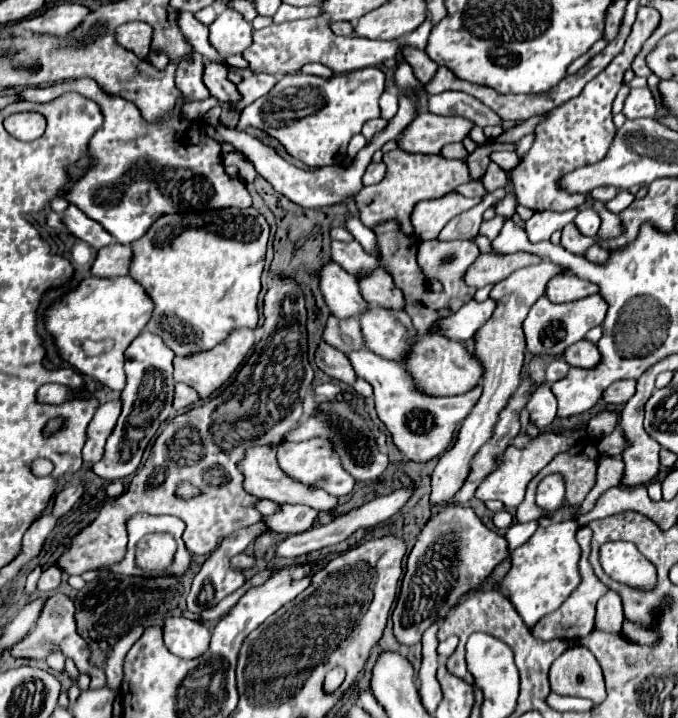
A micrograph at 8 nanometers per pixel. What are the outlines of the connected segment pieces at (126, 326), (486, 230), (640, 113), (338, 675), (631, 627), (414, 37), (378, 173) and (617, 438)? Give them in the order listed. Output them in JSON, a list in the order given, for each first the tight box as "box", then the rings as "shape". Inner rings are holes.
[{"box":[47,276,153,392],"shape":[[[131,276],[119,278],[85,278],[75,290],[61,298],[53,308],[47,310],[47,330],[55,336],[59,354],[63,360],[73,364],[81,374],[93,376],[111,390],[121,392],[125,388],[123,352],[139,336],[153,314],[153,300],[141,284]],[[85,340],[103,342],[103,352],[87,356],[81,348]]]},{"box":[479,216,505,240],"shape":[[[495,216],[495,218],[491,218],[491,220],[483,220],[479,234],[487,236],[489,240],[493,240],[493,238],[501,232],[503,224],[505,224],[505,218],[503,218],[503,216]]]},{"box":[623,88,657,118],"shape":[[[649,88],[631,90],[625,100],[623,114],[627,118],[653,118],[657,114],[657,104],[651,90]]]},{"box":[323,667,345,694],"shape":[[[337,667],[331,670],[325,677],[325,684],[323,684],[323,688],[325,688],[325,692],[327,694],[331,694],[331,692],[335,692],[337,688],[342,684],[345,678],[344,669]]]},{"box":[623,620,659,646],"shape":[[[625,620],[625,622],[623,622],[623,632],[625,632],[625,636],[627,636],[629,640],[633,640],[635,644],[647,644],[647,646],[651,646],[651,644],[655,644],[657,638],[659,638],[655,630],[645,628],[645,626],[641,626],[641,624],[637,624],[637,622],[631,622],[631,620]]]},{"box":[401,18,433,50],"shape":[[[427,18],[417,30],[401,36],[401,42],[403,46],[413,46],[413,48],[419,48],[419,50],[425,50],[425,44],[427,44],[427,38],[429,38],[429,32],[431,32],[433,24],[431,24],[431,18]]]},{"box":[363,162,385,186],"shape":[[[371,162],[363,174],[363,184],[369,186],[369,184],[379,184],[385,176],[385,164],[383,162]]]},{"box":[597,426,627,456],"shape":[[[617,426],[609,436],[601,438],[597,448],[599,448],[599,452],[601,452],[601,454],[607,454],[607,456],[619,456],[619,454],[627,448],[627,440],[625,440],[625,436],[623,436],[621,428]]]}]

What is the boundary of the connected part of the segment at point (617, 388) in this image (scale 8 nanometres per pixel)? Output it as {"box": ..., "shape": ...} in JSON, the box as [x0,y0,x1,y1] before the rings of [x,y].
{"box":[603,380,635,404],"shape":[[[621,380],[603,392],[605,404],[625,404],[635,392],[635,380]]]}

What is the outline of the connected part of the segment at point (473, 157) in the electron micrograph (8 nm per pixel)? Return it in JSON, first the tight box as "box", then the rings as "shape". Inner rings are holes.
{"box":[467,143,517,180],"shape":[[[491,143],[478,147],[473,153],[469,154],[467,164],[469,166],[471,178],[473,180],[481,180],[489,165],[488,158],[491,152],[496,150],[516,150],[517,144],[514,143]]]}

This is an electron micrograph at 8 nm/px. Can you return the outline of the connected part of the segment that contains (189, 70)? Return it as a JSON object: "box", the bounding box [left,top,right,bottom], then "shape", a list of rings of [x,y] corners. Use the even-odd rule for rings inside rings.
{"box":[175,52,211,100],"shape":[[[191,52],[179,62],[175,82],[187,100],[205,100],[211,96],[203,84],[203,56],[199,52]]]}

